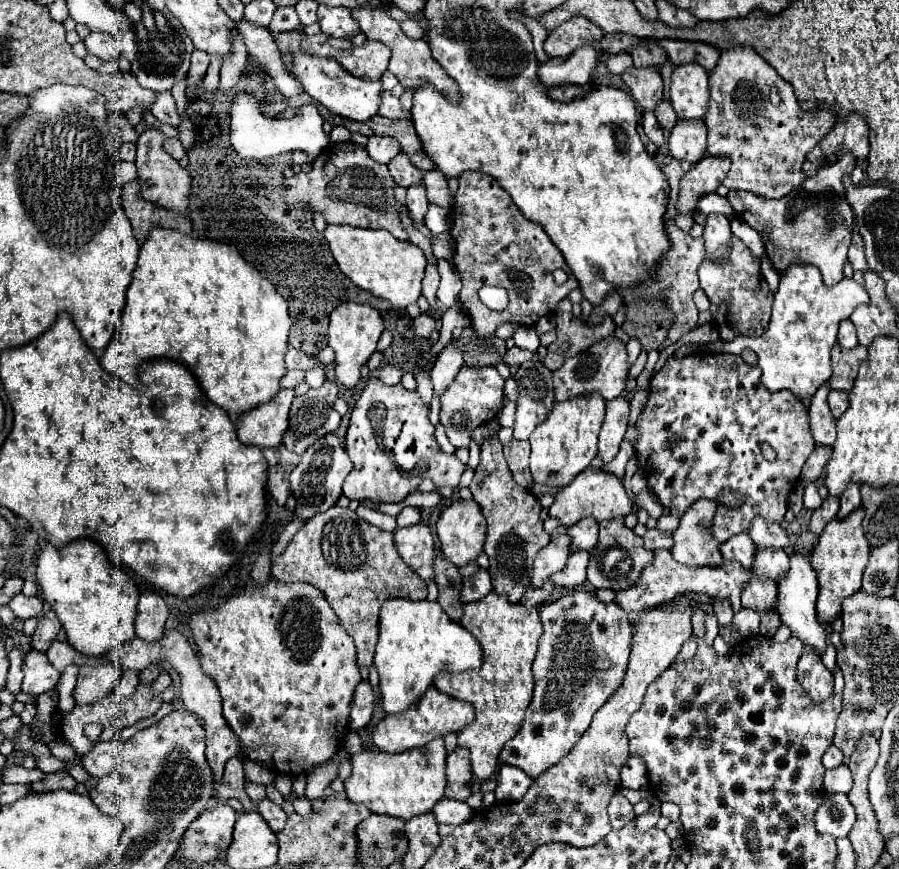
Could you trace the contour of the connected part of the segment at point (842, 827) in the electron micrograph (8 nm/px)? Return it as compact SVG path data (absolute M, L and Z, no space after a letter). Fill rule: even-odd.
M825 794L817 814L815 828L821 834L829 836L847 836L855 822L855 810L847 798L847 794Z

